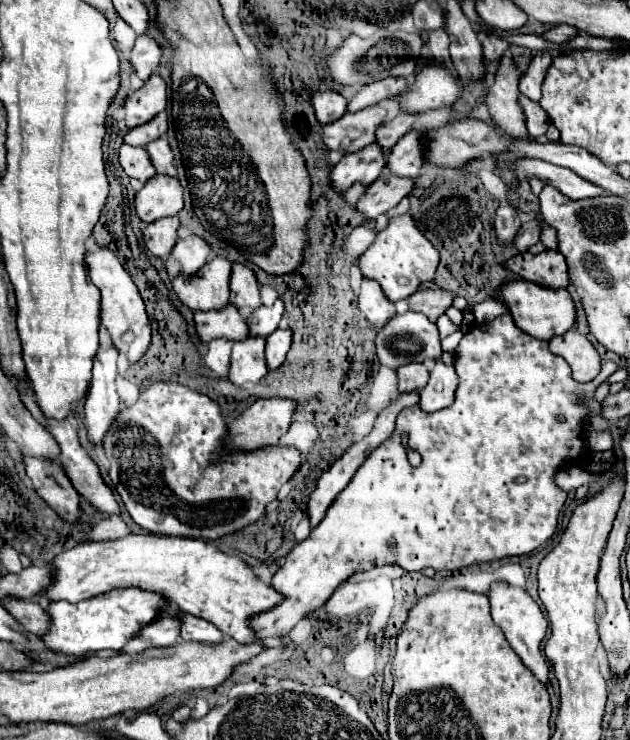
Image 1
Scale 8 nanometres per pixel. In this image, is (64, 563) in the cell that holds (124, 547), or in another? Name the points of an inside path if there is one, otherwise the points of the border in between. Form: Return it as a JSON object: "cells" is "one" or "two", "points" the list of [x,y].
{"cells":"one","points":[[117,546]]}

